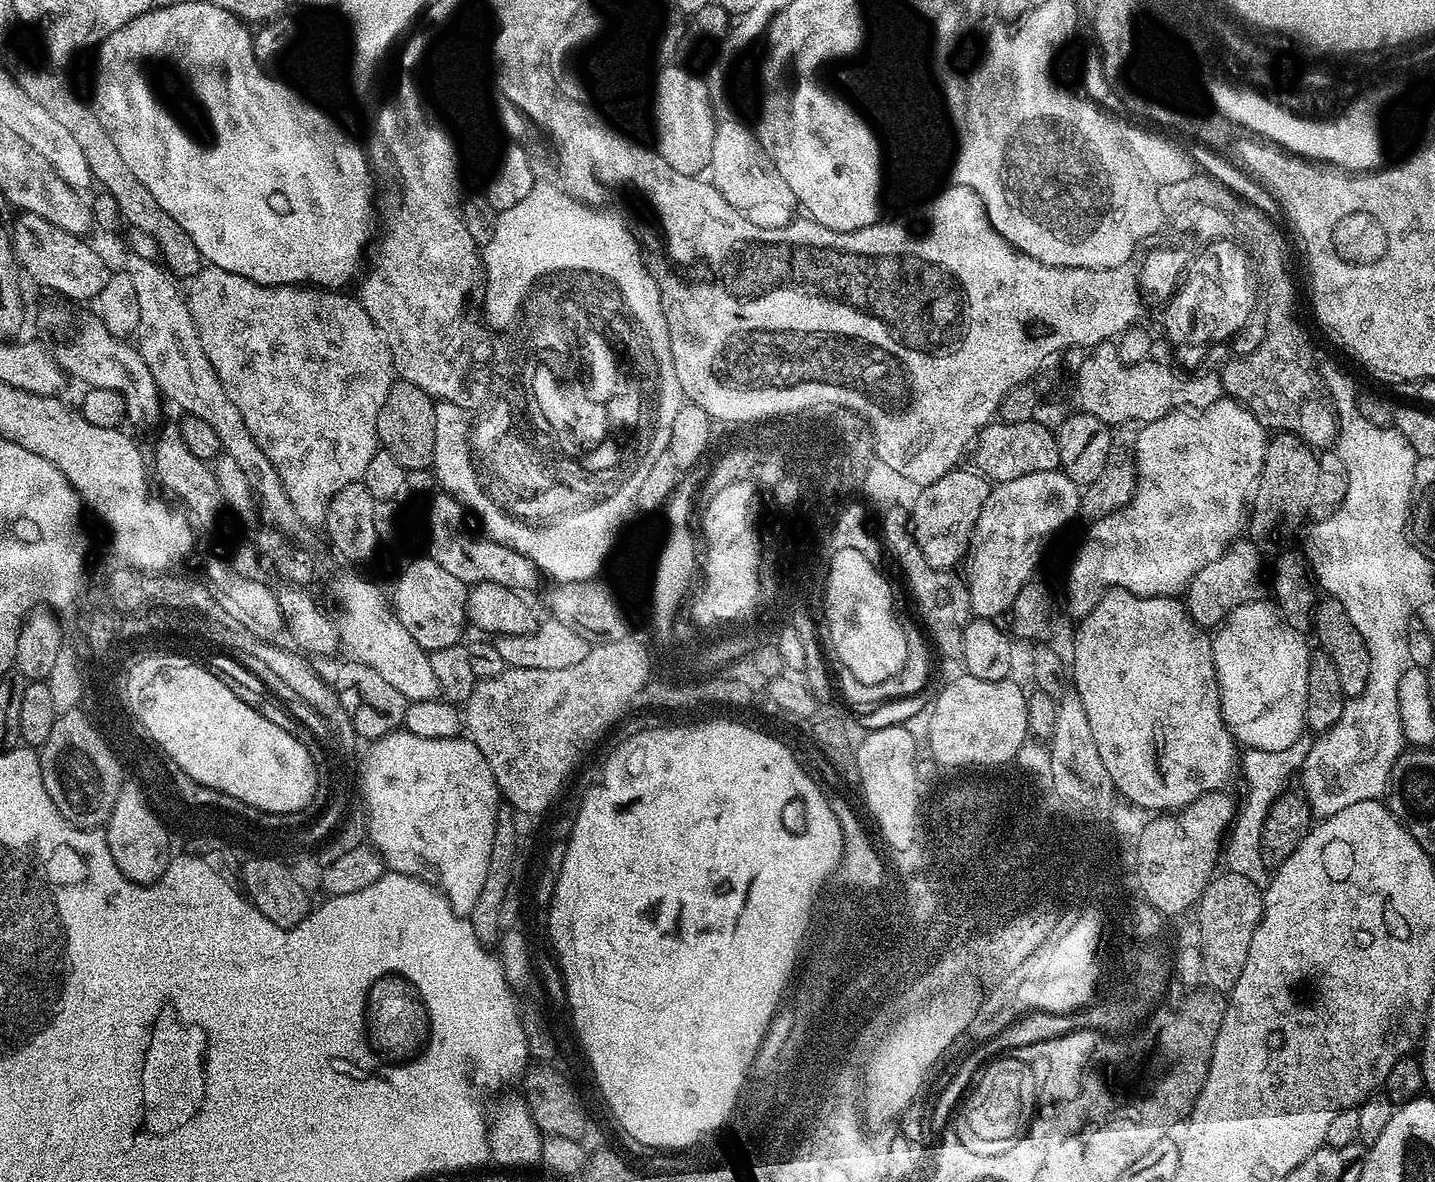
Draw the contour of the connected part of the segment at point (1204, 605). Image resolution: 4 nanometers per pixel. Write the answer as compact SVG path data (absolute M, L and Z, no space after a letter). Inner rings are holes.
M1239 540L1219 558L1208 561L1206 567L1198 570L1196 577L1188 583L1186 607L1193 620L1205 630L1212 630L1224 624L1233 615L1236 607L1261 599L1263 592L1260 591L1266 588L1264 560L1260 557L1259 550L1250 541Z

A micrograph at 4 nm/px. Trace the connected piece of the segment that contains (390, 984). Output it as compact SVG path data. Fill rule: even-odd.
M406 974L402 980L382 980L370 988L370 998L362 1002L362 1018L370 1022L370 1051L377 1054L391 1054L398 1050L394 1057L397 1064L408 1064L428 1043L428 1036L435 1033L432 1018L426 1018L426 1008L414 1000L420 996L419 985Z

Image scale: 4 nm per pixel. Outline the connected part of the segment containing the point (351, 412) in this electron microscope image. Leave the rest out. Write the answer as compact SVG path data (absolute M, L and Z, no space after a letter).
M211 266L201 267L195 276L191 277L189 288L186 288L186 299L190 314L197 324L198 338L201 339L202 349L217 371L226 394L238 406L246 426L254 441L265 452L266 458L273 463L281 478L281 484L290 502L296 507L305 525L323 525L324 516L328 512L328 504L348 484L363 481L366 474L366 466L370 466L370 458L378 451L376 437L376 423L382 404L386 402L387 392L390 390L394 376L389 371L388 349L385 348L385 339L381 339L380 333L372 327L368 320L366 310L360 304L355 295L344 296L343 291L329 290L319 286L305 286L303 284L279 284L278 286L266 286L258 282L250 282L250 278L242 278L242 274L230 274L230 270L213 268Z

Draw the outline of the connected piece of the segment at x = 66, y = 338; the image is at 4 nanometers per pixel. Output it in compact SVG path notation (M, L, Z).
M71 303L48 304L36 316L36 324L52 340L57 340L54 355L57 363L69 377L81 380L88 388L114 390L124 397L124 414L127 423L144 428L147 424L161 423L160 402L162 395L156 388L146 362L135 343L119 336L112 336L99 320L95 311L76 312Z

